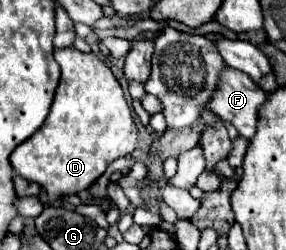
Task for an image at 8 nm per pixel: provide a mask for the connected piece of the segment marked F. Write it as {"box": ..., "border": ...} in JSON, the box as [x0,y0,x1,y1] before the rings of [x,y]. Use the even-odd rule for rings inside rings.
{"box":[208,68,268,140],"border":[[[226,68],[220,76],[220,86],[208,102],[208,108],[222,120],[230,122],[240,136],[252,140],[258,126],[258,108],[266,102],[268,94],[258,88],[244,72]]]}

